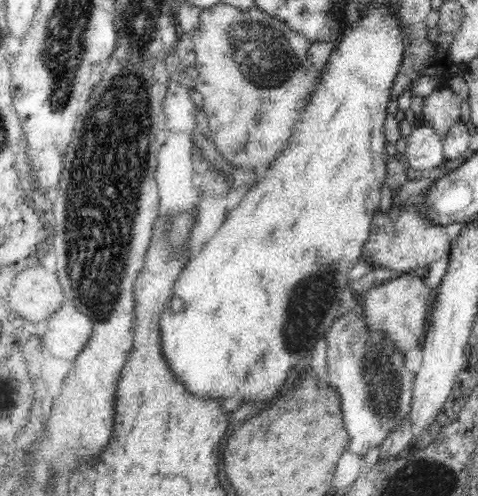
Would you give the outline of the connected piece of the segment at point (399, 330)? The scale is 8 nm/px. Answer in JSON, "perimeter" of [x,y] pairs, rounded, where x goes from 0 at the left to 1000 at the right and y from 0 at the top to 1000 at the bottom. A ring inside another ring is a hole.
{"perimeter":[[[841,552],[837,560],[803,567],[795,575],[780,575],[762,589],[762,639],[770,647],[772,669],[795,669],[805,681],[824,690],[824,698],[837,708],[851,712],[862,698],[874,694],[879,677],[887,673],[887,657],[893,657],[891,597],[895,597],[895,575],[883,569],[879,554]]]}

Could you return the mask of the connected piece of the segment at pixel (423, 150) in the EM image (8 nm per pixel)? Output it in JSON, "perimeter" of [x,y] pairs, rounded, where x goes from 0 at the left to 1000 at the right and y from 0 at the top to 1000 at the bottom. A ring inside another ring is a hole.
{"perimeter":[[[872,240],[856,274],[845,315],[854,335],[891,353],[906,339],[931,327],[927,280],[916,274],[900,248]]]}

